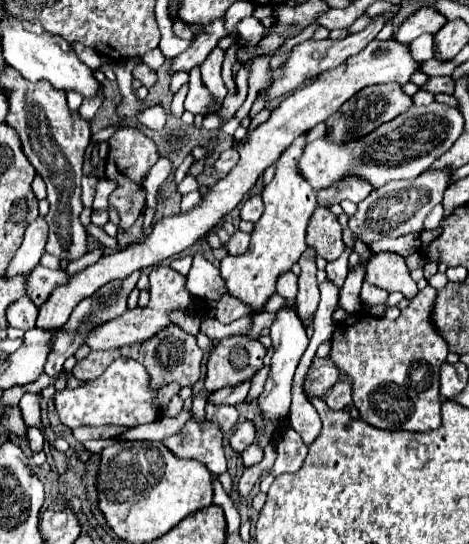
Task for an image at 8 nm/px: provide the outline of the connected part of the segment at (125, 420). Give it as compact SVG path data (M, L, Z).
M118 358L106 368L106 372L100 378L86 382L86 386L76 390L66 388L64 392L56 392L54 404L62 424L68 428L102 426L102 424L134 428L134 426L158 420L158 410L152 408L150 404L154 396L156 392L148 388L146 368L132 358Z

